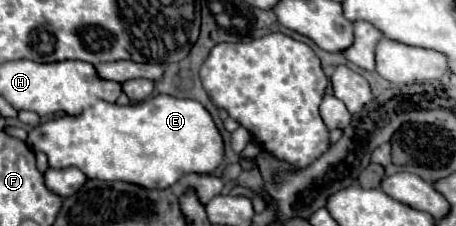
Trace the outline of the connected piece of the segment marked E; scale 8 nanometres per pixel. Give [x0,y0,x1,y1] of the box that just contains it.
[27,96,225,190]

